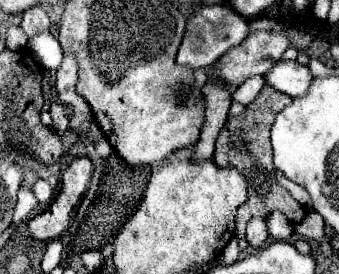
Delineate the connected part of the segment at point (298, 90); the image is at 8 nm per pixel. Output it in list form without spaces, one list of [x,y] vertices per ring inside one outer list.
[[[296,60],[292,62],[278,62],[276,68],[272,68],[272,72],[266,76],[266,82],[270,86],[274,86],[276,90],[296,98],[296,96],[304,96],[312,84],[314,76],[310,74],[308,66],[298,64]]]

